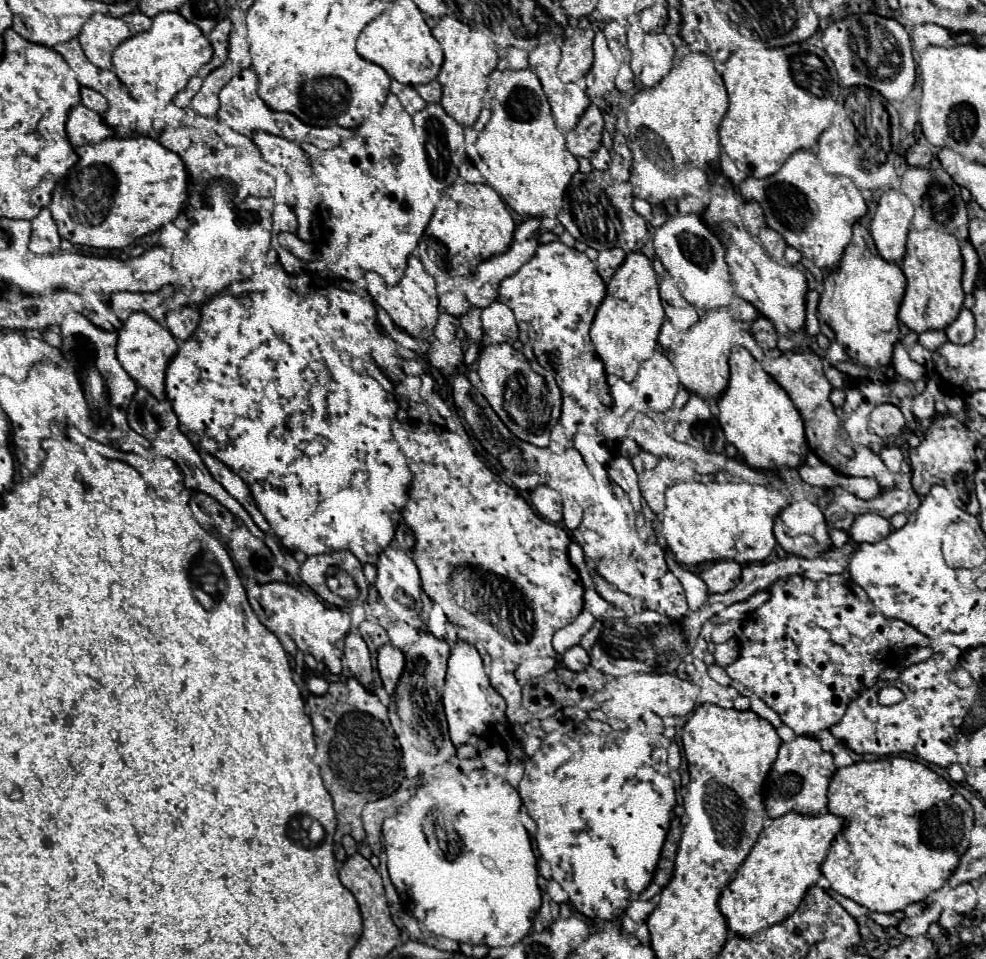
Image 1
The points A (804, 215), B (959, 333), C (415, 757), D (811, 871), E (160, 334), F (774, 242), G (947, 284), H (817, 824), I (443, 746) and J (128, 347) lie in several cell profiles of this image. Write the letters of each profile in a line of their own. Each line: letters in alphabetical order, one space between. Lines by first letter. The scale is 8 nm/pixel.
A
B
C I
D H
E J
F
G

